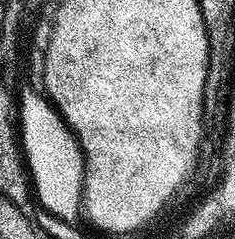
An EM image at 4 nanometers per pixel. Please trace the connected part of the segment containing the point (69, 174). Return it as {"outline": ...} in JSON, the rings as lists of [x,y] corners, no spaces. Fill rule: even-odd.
{"outline":[[[31,85],[17,91],[20,119],[20,144],[23,146],[36,200],[53,216],[65,223],[73,222],[82,212],[84,163],[83,152],[70,126],[58,109]]]}

